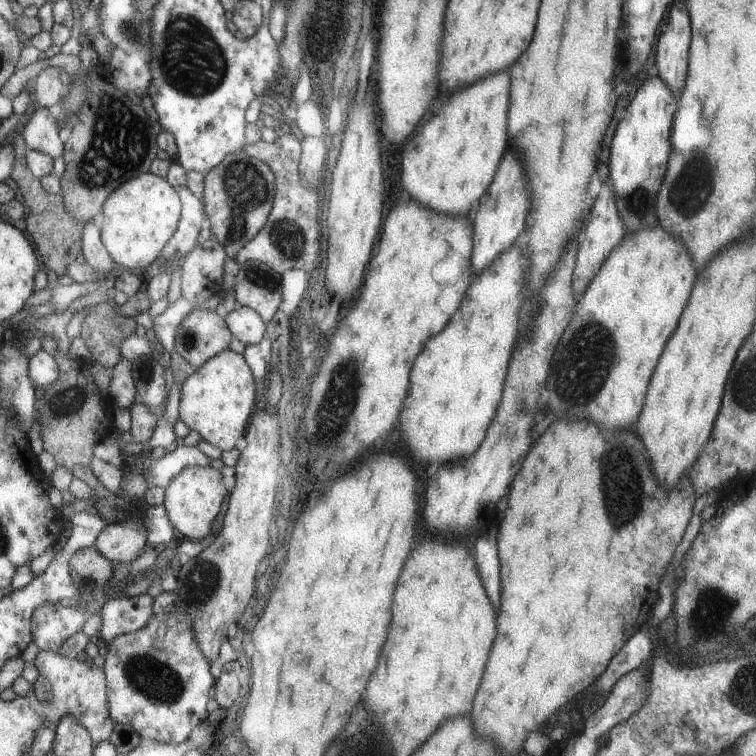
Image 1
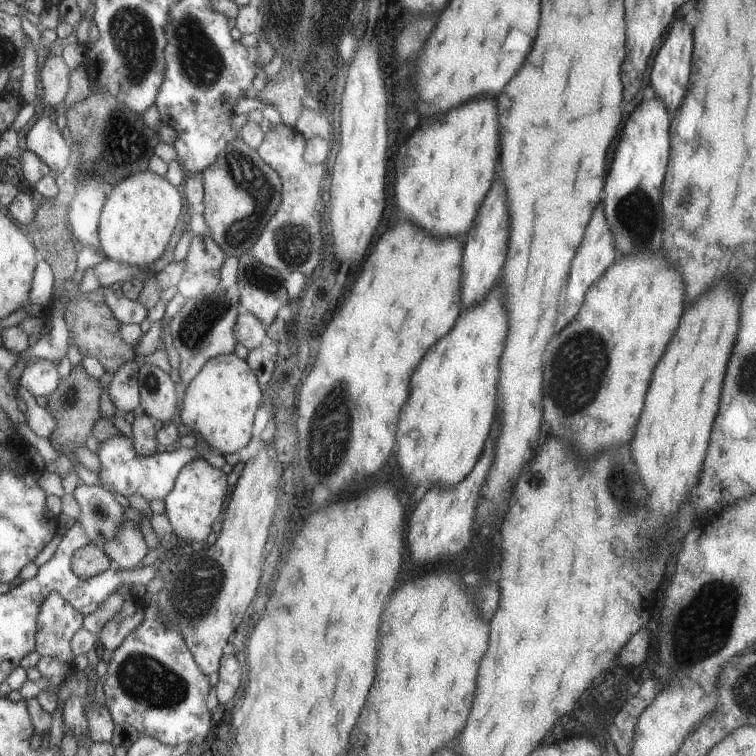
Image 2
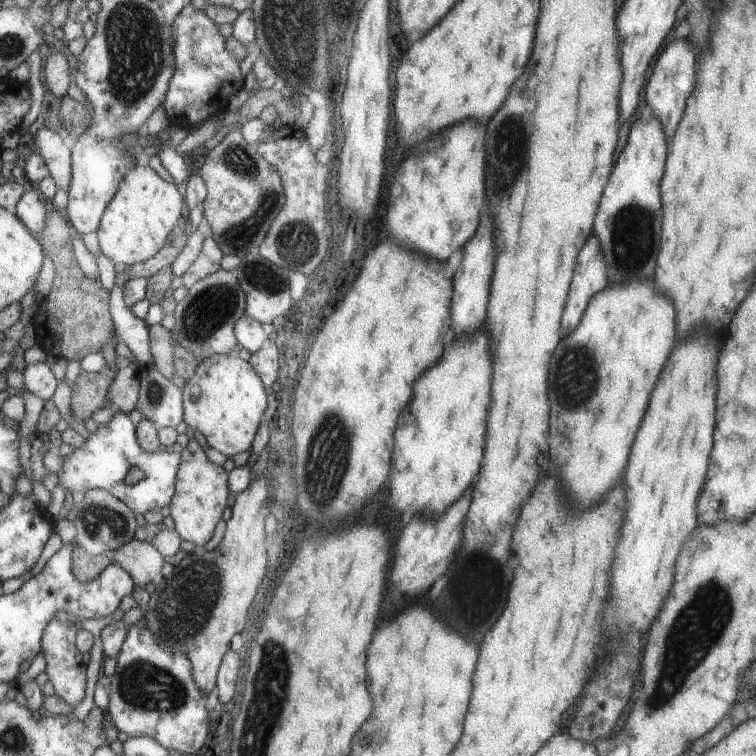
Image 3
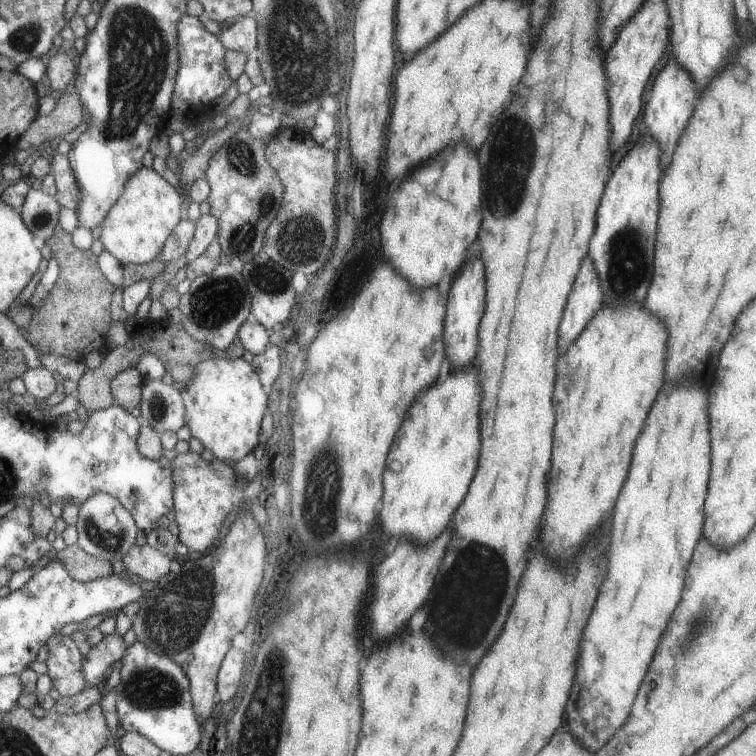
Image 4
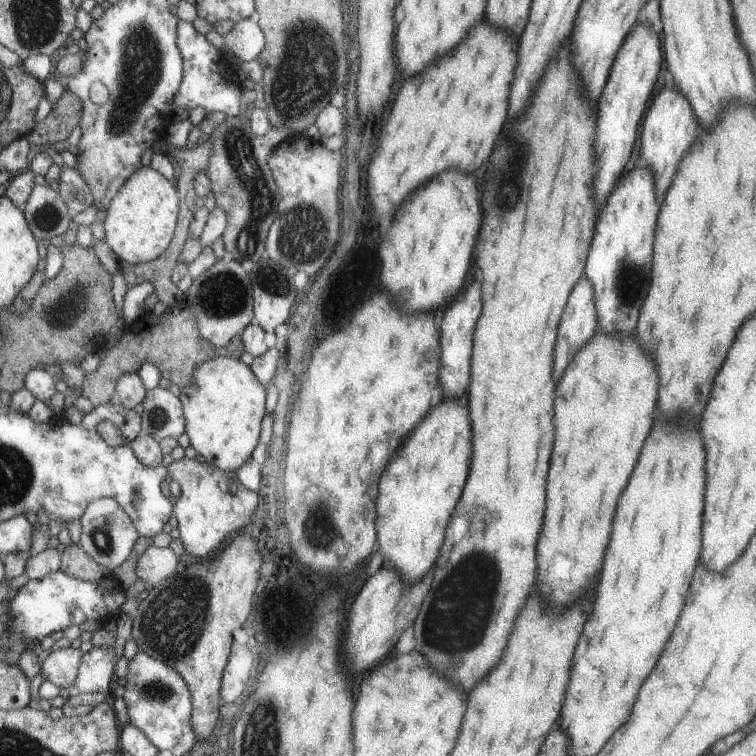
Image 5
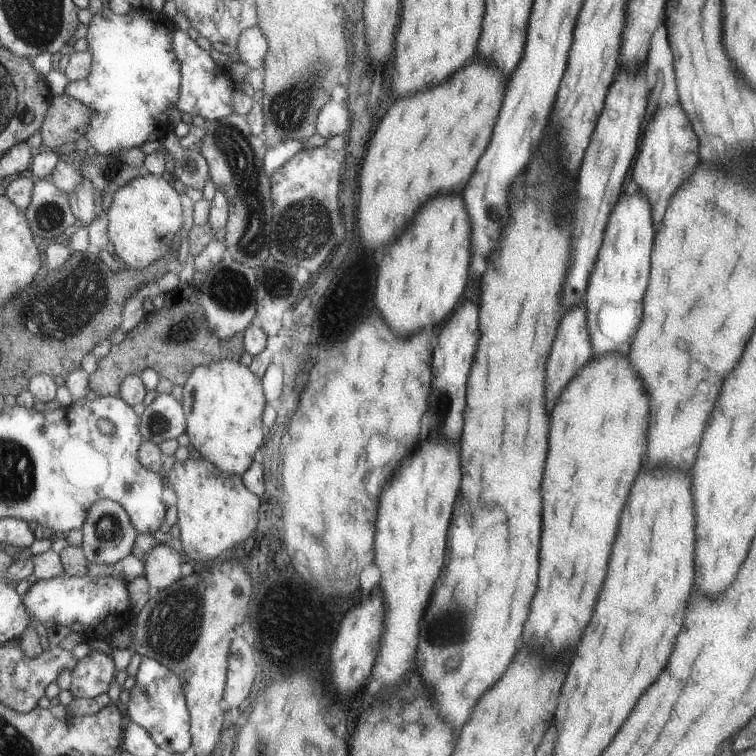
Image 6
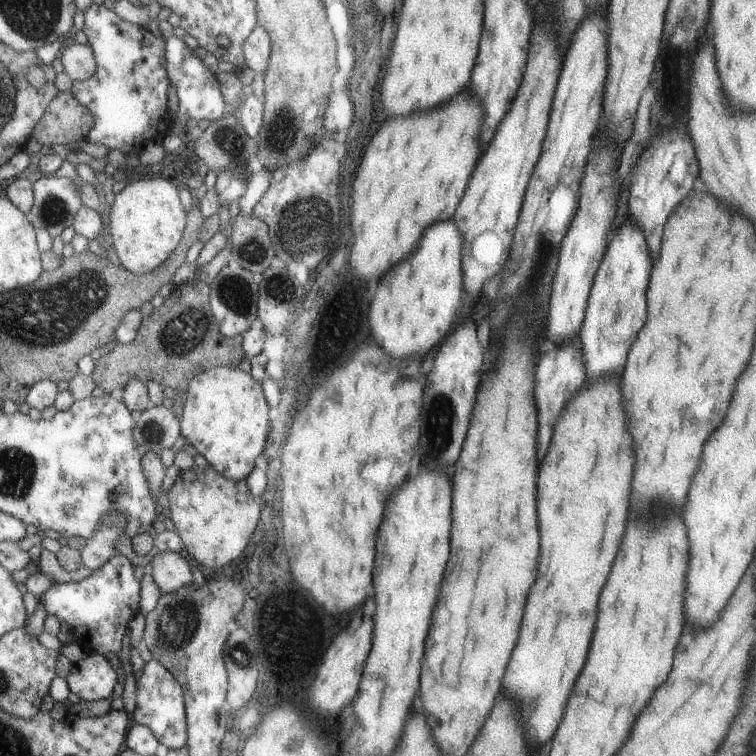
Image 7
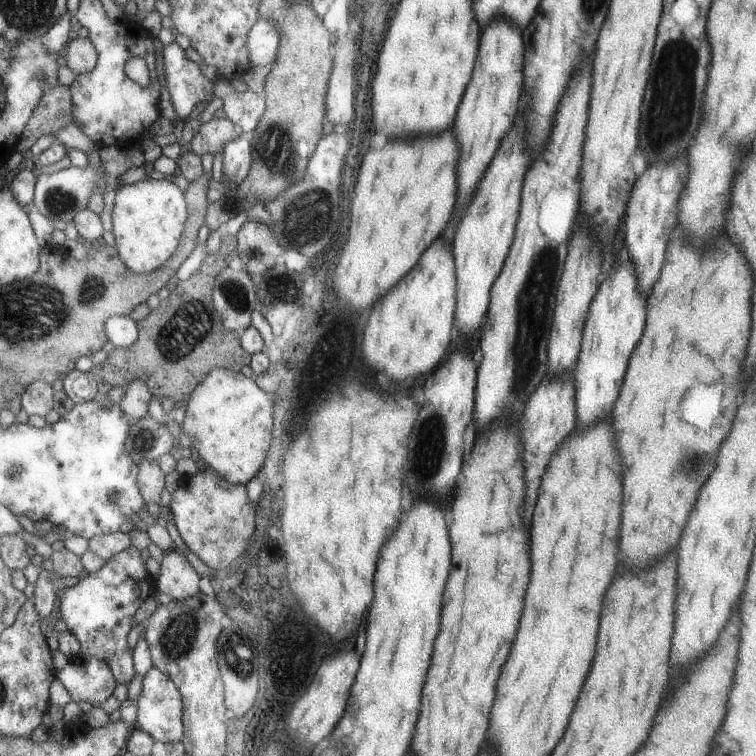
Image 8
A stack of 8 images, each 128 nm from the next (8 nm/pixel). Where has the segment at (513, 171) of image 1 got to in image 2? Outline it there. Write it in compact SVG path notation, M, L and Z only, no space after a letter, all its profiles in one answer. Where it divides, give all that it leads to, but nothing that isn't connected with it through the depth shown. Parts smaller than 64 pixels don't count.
M495 180L495 186L491 186L491 194L486 194L486 200L479 206L478 212L474 218L475 226L470 226L471 230L467 230L469 234L465 236L467 250L463 250L463 310L485 298L503 266L507 240L507 212L503 204L503 186L499 180Z

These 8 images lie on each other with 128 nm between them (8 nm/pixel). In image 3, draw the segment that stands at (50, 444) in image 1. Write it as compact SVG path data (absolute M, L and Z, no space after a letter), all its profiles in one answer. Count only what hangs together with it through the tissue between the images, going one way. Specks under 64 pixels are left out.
M106 365L95 373L78 373L75 382L69 387L70 411L74 418L86 421L89 414L105 407L105 394L108 394L113 384L115 374Z

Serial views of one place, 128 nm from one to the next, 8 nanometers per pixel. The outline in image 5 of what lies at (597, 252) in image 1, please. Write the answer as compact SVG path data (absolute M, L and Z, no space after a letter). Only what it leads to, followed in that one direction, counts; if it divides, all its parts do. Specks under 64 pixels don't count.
M581 277L579 286L571 290L567 310L563 310L563 322L559 322L559 342L555 344L555 382L561 378L567 364L575 354L590 342L597 330L597 314L591 282Z

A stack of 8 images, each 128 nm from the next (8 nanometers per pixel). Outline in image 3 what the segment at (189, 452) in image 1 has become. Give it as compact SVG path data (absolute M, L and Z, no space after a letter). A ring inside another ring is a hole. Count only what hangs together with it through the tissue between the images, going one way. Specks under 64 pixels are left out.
M115 411L111 420L97 426L95 432L91 432L83 441L79 448L63 448L63 462L61 462L61 470L53 477L52 482L59 483L64 491L72 493L76 498L83 495L89 489L103 489L118 498L133 514L145 514L151 510L159 511L163 506L168 506L173 500L173 482L177 476L178 466L182 462L181 451L165 452L164 448L155 452L147 453L139 445L135 438L137 427L134 426L128 415L121 411ZM131 468L137 468L141 472L141 478L133 484L125 484L125 476L129 474Z

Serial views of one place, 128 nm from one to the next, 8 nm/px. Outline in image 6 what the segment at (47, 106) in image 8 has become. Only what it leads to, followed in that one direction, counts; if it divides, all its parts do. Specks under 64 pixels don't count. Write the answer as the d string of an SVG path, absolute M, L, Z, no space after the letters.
M64 93L54 96L45 120L39 126L43 146L57 150L68 142L75 142L84 136L91 119L91 110L81 102Z

